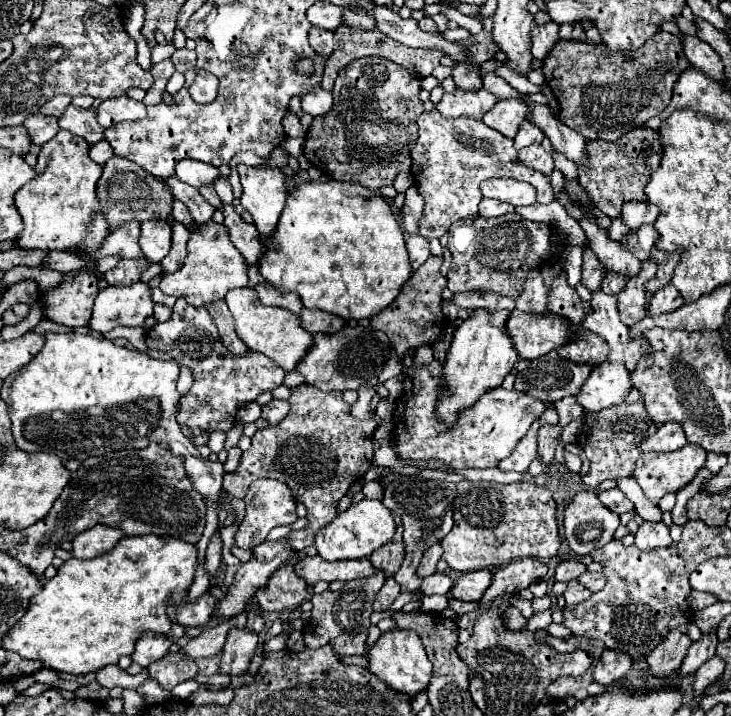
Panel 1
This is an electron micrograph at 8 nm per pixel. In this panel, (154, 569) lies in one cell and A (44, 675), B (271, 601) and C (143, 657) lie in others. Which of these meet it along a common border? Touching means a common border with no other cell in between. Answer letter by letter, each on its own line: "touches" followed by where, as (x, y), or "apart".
A: touches (53, 669)
B: apart
C: touches (150, 633)

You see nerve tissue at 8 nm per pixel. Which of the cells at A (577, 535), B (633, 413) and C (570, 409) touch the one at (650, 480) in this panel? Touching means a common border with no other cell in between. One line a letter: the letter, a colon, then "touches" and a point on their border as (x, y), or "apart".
A: apart
B: touches (634, 464)
C: apart

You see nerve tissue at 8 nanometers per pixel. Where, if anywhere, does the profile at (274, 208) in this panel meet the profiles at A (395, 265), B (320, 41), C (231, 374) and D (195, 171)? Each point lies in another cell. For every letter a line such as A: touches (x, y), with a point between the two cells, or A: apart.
A: touches (278, 220)
B: apart
C: apart
D: apart

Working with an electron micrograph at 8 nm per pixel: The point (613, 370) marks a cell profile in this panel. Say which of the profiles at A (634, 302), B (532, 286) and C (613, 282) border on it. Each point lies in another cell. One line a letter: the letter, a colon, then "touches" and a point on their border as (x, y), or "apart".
A: apart
B: apart
C: apart

